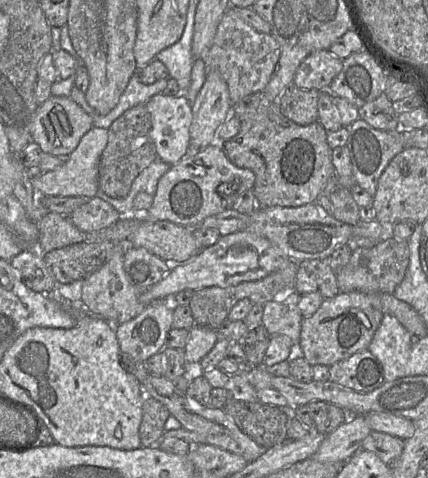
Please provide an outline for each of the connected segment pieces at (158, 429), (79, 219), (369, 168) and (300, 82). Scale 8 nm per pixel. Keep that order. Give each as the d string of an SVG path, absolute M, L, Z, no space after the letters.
M145 396L143 418L139 428L139 436L143 447L159 446L165 433L165 423L170 416L169 410L163 403Z
M95 196L84 200L82 205L70 214L69 219L79 230L93 232L111 226L120 219L120 214L108 202Z
M361 118L354 121L348 128L349 138L346 145L350 154L352 175L356 183L373 196L376 193L378 181L383 171L391 160L404 149L402 129L379 130L373 128Z
M329 50L309 53L296 70L293 84L300 89L327 91L342 69L342 60Z

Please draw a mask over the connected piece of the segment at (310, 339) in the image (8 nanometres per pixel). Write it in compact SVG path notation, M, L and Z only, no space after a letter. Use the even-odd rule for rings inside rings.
M339 292L323 300L319 309L311 316L303 318L297 352L311 365L332 364L369 348L384 312L381 293Z

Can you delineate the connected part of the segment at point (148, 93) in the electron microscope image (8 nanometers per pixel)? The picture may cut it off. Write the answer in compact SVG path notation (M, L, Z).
M135 72L121 95L118 104L106 115L98 114L86 101L85 94L76 87L72 88L69 98L93 118L94 126L108 130L111 124L124 112L135 106L144 105L153 96L162 93L167 83L168 79L164 78L146 85L140 81Z

